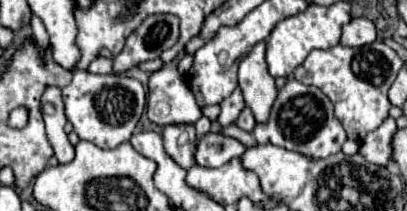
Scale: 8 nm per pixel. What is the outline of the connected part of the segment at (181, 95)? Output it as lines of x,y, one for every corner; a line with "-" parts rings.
184,51
180,52
173,62
165,64
163,70
153,72
149,78
147,118
159,126
195,124
203,116
191,88
177,70
184,56

